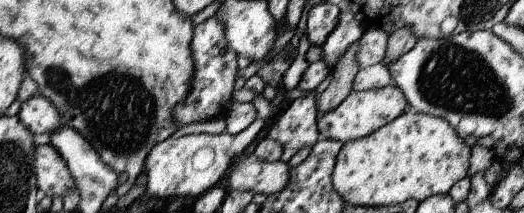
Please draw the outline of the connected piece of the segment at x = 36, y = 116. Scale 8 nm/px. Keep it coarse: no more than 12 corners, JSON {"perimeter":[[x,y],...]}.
{"perimeter":[[40,94],[21,104],[17,117],[34,134],[61,124],[57,108]]}

